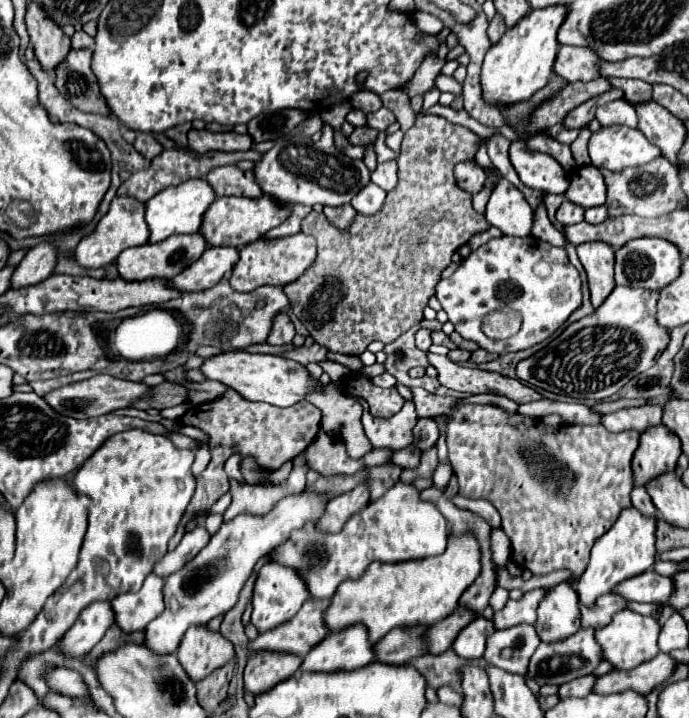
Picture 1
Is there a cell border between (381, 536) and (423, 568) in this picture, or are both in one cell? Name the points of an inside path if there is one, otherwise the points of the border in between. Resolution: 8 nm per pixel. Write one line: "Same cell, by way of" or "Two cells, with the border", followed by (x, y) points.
Two cells, with the border (331, 598), (334, 596), (340, 583), (348, 579), (360, 579), (374, 561), (401, 563), (442, 555), (448, 546), (449, 534)

